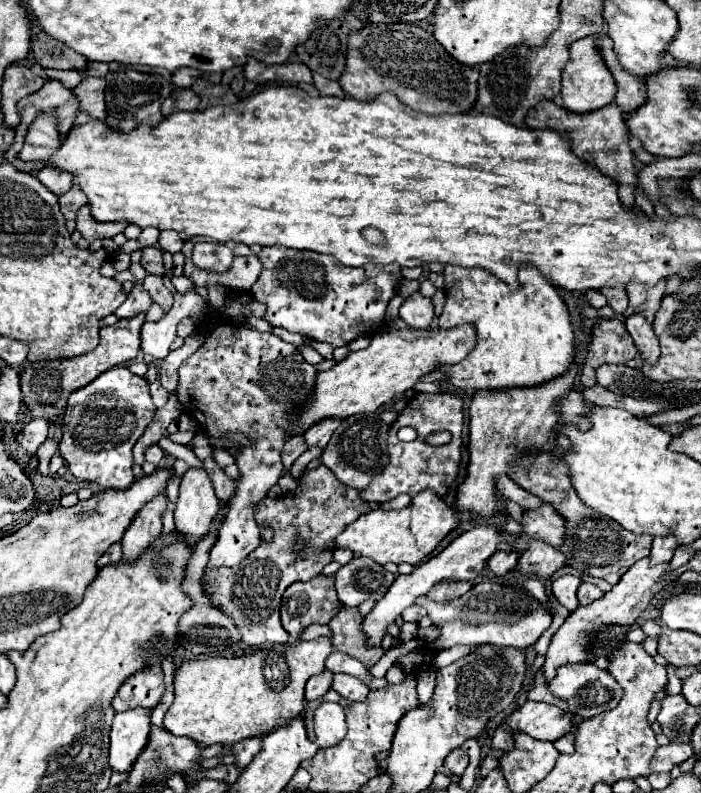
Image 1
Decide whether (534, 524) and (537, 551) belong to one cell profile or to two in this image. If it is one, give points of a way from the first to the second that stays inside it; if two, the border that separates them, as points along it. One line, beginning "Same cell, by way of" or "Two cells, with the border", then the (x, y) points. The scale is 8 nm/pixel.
Two cells, with the border (520, 554), (524, 553), (527, 550), (527, 545), (530, 541), (530, 538), (543, 540), (546, 541), (548, 544), (553, 544), (559, 547)

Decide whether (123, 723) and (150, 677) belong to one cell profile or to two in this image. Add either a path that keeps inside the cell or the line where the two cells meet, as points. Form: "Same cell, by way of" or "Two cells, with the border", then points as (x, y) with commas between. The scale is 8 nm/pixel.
Two cells, with the border (114, 713), (127, 712), (128, 710), (135, 710), (138, 708), (145, 708), (147, 709), (147, 711), (151, 711)

